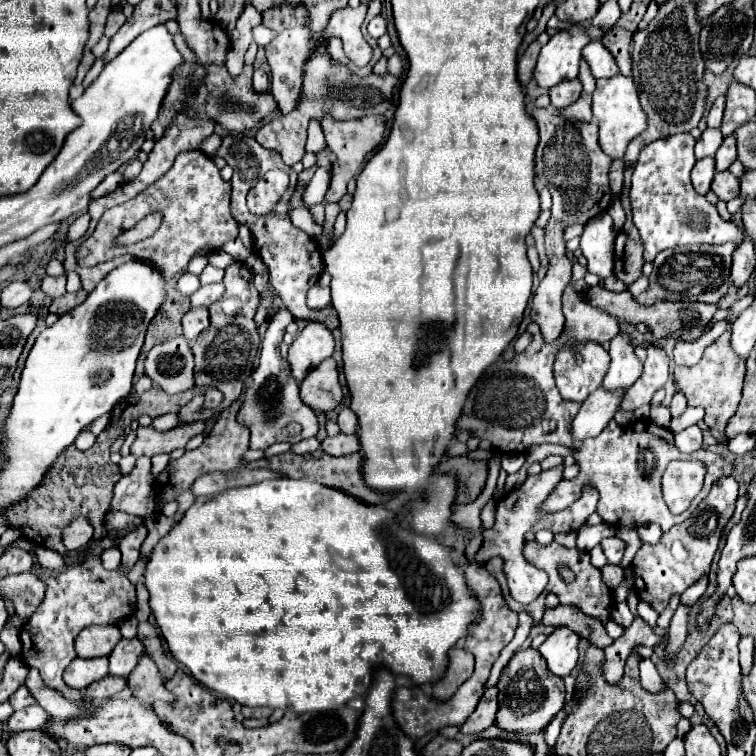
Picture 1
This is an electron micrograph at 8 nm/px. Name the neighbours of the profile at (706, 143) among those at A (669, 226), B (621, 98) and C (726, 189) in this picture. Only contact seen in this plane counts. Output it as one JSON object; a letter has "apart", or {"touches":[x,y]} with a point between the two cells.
{"A":{"touches":[694,150]},"B":"apart","C":"apart"}

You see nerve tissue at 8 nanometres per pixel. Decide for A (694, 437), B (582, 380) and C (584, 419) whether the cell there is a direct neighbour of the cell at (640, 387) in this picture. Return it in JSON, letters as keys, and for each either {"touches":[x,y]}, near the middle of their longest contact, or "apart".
{"A":"apart","B":"apart","C":{"touches":[620,399]}}

